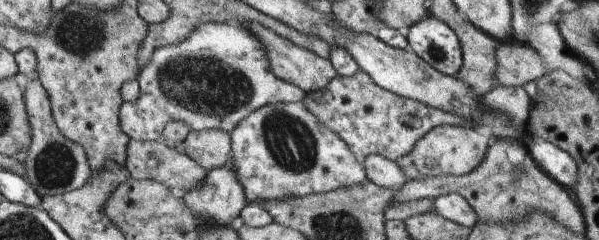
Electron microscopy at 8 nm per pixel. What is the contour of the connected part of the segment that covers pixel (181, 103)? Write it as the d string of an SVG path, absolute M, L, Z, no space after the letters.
M200 24L176 46L156 48L136 80L140 94L134 102L122 102L118 110L118 126L128 139L137 141L162 142L162 130L170 120L186 124L190 131L220 129L229 133L238 126L238 122L242 122L242 118L262 106L290 104L305 96L294 84L273 76L262 42L258 42L248 28L238 24Z

